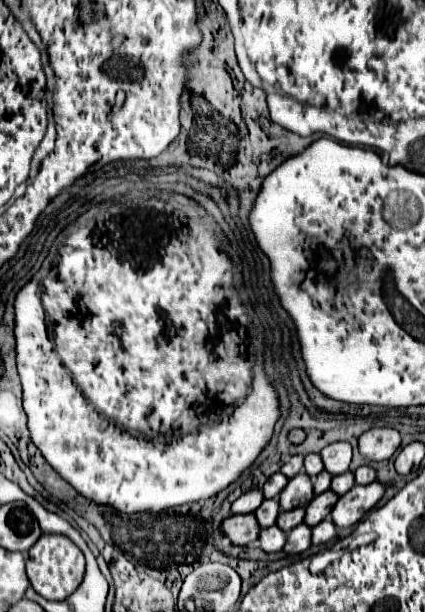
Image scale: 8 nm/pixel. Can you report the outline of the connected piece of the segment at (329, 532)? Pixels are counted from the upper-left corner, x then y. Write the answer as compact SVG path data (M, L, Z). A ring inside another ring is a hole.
M324 519L322 523L318 523L316 527L312 527L312 545L322 545L328 543L336 533L336 527L330 519Z

